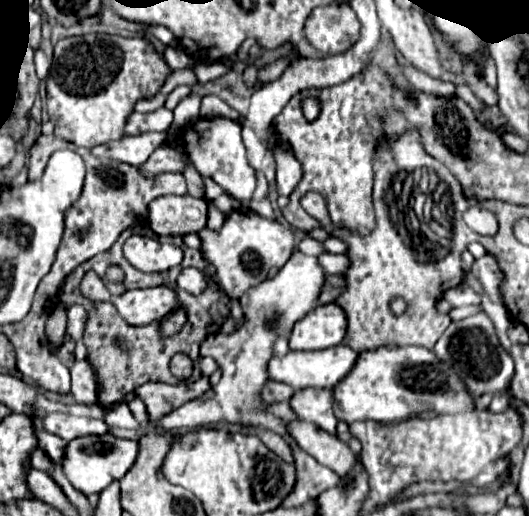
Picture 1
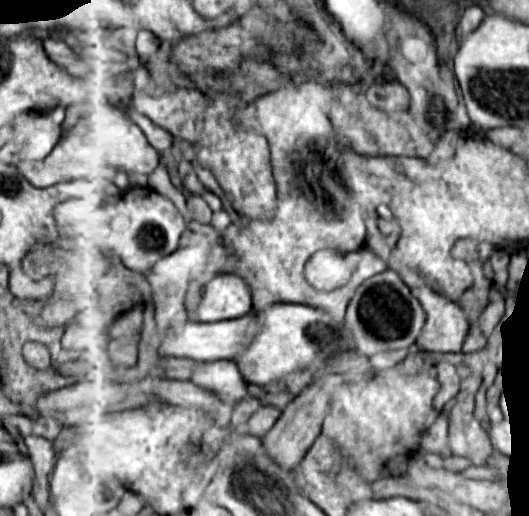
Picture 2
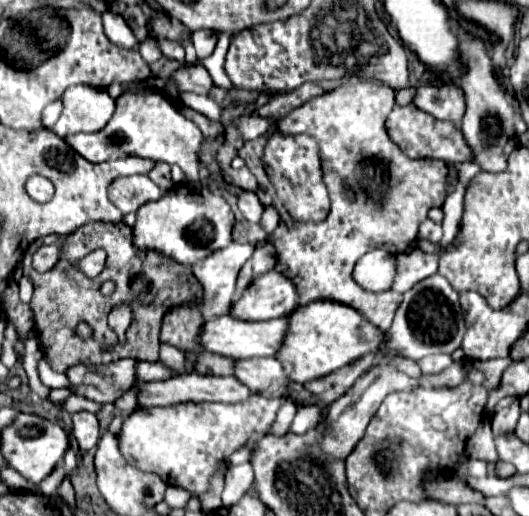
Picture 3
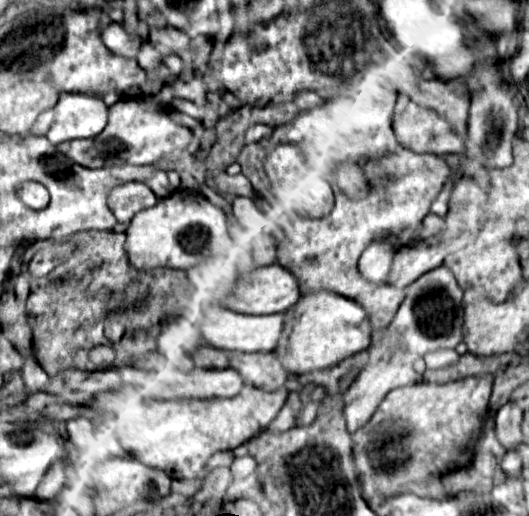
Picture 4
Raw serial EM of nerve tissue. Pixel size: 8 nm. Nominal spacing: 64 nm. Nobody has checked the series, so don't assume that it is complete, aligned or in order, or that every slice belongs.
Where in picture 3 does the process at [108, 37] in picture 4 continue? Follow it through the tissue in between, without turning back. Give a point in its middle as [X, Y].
[117, 30]

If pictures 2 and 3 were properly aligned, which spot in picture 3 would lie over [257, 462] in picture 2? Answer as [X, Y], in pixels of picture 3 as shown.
[300, 461]

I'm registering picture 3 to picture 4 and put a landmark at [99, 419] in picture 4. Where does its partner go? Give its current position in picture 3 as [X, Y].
[101, 411]

